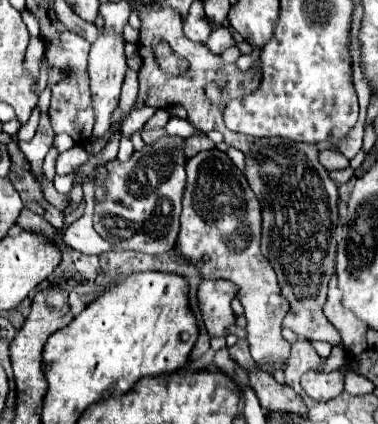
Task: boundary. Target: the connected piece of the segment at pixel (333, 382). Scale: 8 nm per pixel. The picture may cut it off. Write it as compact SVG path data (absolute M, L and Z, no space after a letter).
M344 368L330 374L306 372L302 376L302 388L314 400L330 400L344 390Z

